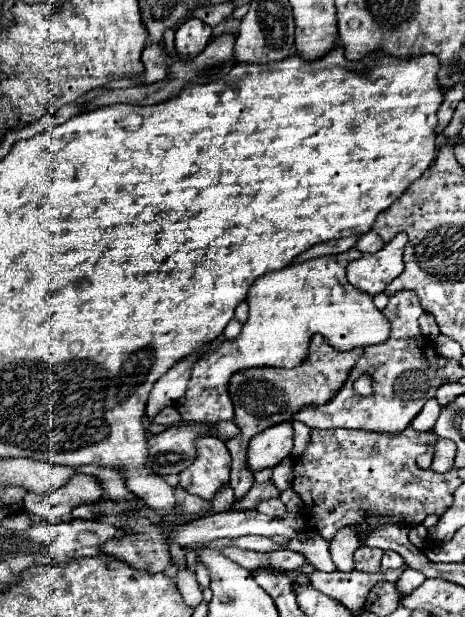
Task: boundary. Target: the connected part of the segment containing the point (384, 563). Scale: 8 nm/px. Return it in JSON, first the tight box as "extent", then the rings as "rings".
{"extent":[381,550,405,570],"rings":[[[387,550],[385,554],[383,554],[383,560],[381,560],[381,570],[391,570],[391,568],[401,568],[405,564],[405,560],[397,554],[397,552],[393,552],[393,550]]]}

